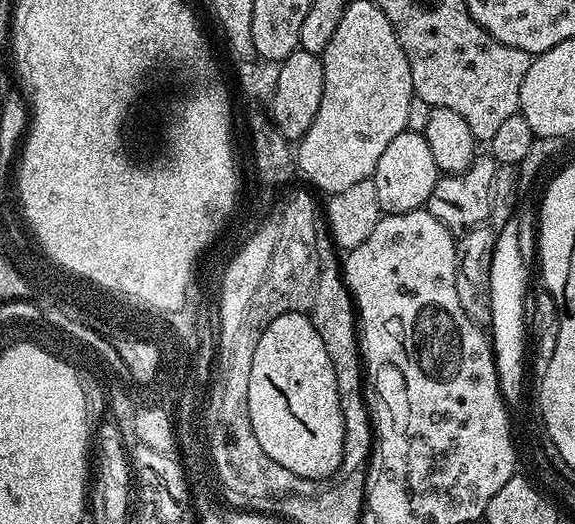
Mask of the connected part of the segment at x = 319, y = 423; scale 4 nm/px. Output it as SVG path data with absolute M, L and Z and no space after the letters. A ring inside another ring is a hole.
M295 312L276 317L259 335L252 358L250 384L247 392L250 406L251 429L263 445L263 453L283 469L289 469L301 478L322 481L328 475L338 474L343 457L344 419L340 412L339 393L336 392L335 371L327 357L323 337L305 315Z

